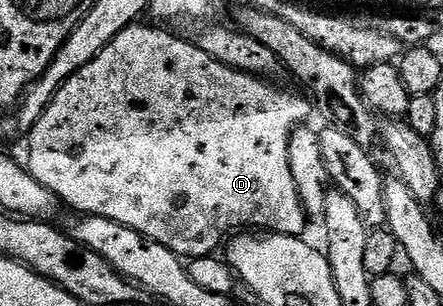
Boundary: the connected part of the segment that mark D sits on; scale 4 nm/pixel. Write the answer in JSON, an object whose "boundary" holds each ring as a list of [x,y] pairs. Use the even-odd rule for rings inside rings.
{"boundary":[[[135,24],[124,28],[124,32],[120,32],[120,36],[116,36],[116,40],[112,40],[112,44],[108,44],[108,48],[104,48],[104,52],[100,52],[100,56],[96,56],[96,60],[92,60],[92,64],[84,64],[84,68],[80,68],[80,72],[76,72],[70,79],[65,82],[56,92],[56,96],[48,104],[48,108],[44,112],[44,116],[40,116],[40,120],[30,130],[28,141],[30,141],[30,155],[24,158],[25,165],[28,167],[32,176],[36,176],[36,180],[40,180],[40,184],[44,184],[44,188],[48,188],[53,192],[59,200],[59,203],[71,206],[77,213],[82,216],[93,216],[96,218],[107,218],[109,222],[116,224],[124,224],[128,228],[132,228],[136,232],[140,232],[144,236],[148,236],[152,240],[156,240],[156,244],[164,244],[164,248],[168,248],[172,253],[181,256],[183,259],[192,258],[208,258],[215,253],[214,250],[218,245],[221,247],[227,241],[228,236],[235,232],[245,231],[247,228],[253,228],[258,232],[269,232],[271,234],[289,234],[302,236],[306,233],[306,222],[308,223],[308,215],[306,210],[300,204],[300,192],[296,192],[296,180],[292,180],[292,168],[288,168],[288,140],[290,133],[296,127],[303,125],[307,121],[306,118],[310,114],[310,106],[312,110],[312,102],[309,97],[301,98],[298,94],[293,94],[290,90],[281,90],[280,87],[274,86],[273,81],[265,78],[257,78],[251,74],[245,74],[239,70],[228,68],[224,64],[220,64],[216,60],[212,60],[212,56],[208,56],[208,52],[200,52],[200,48],[196,48],[193,41],[177,38],[174,34],[169,34],[169,29],[163,28],[161,25],[142,26],[143,24]]]}

